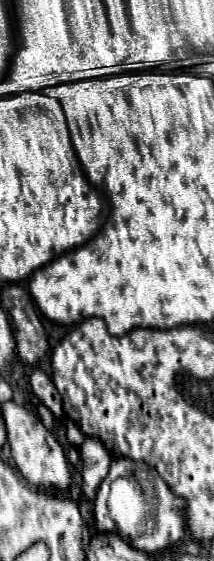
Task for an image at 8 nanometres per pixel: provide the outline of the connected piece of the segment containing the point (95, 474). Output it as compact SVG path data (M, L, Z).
M86 438L84 444L80 446L80 456L82 456L82 464L84 464L84 468L82 468L82 476L84 476L82 496L86 500L92 500L96 496L100 482L108 474L112 458L98 438Z

